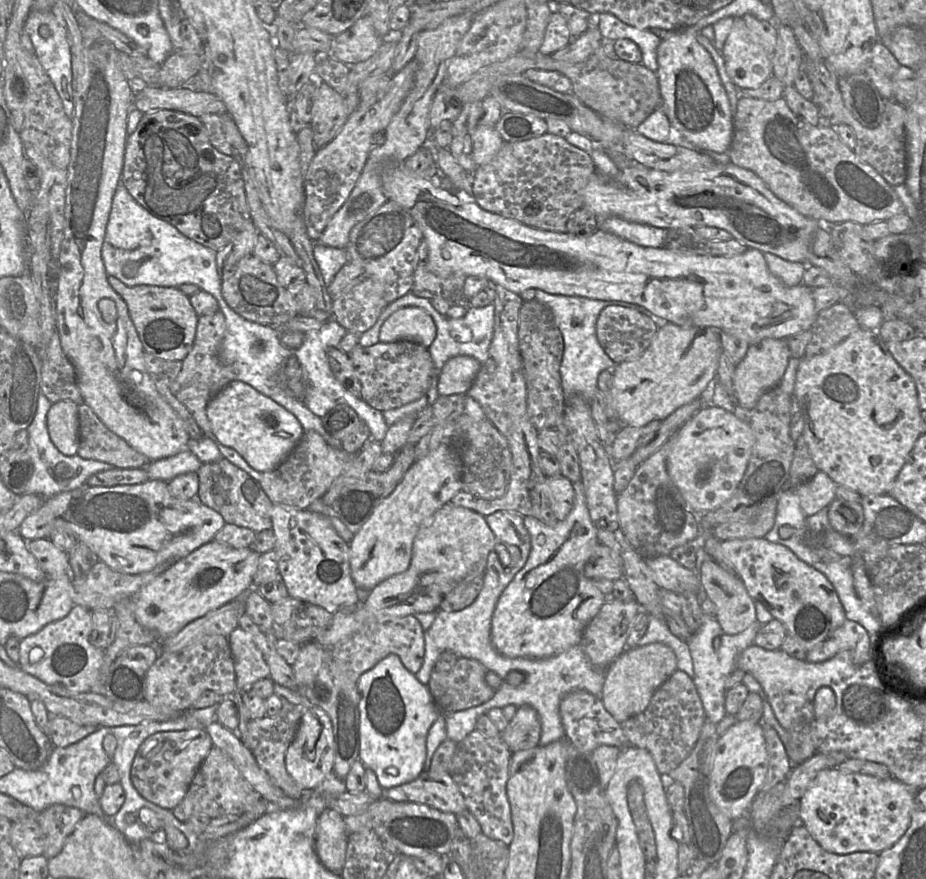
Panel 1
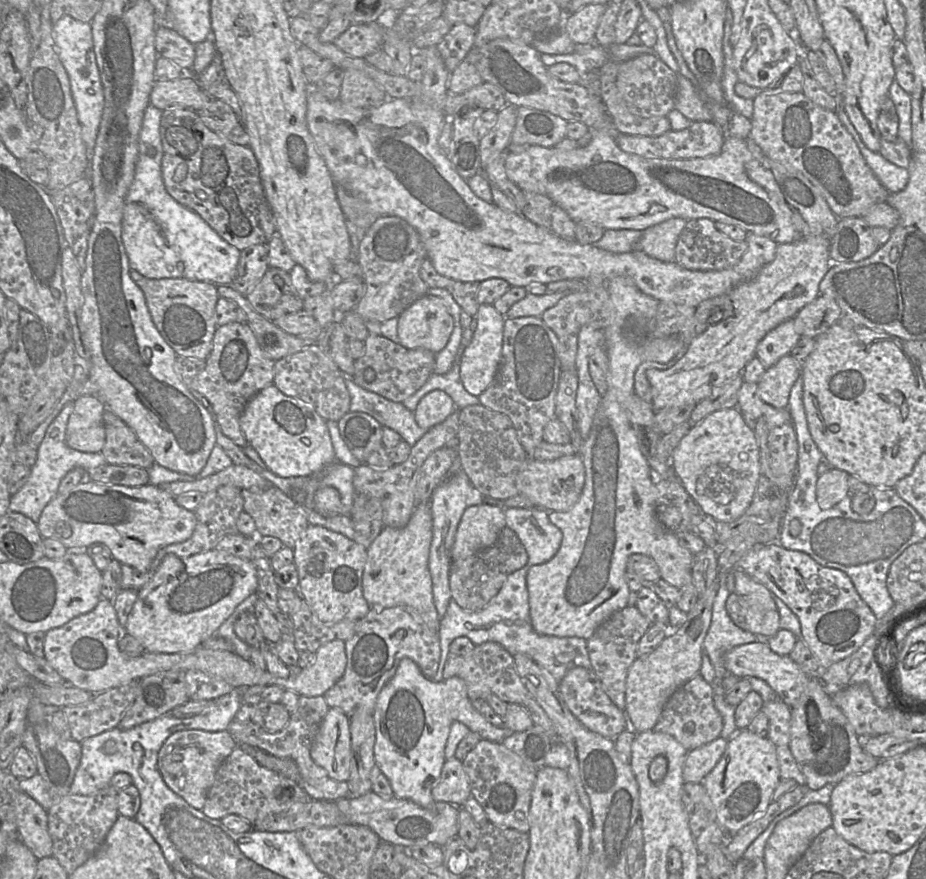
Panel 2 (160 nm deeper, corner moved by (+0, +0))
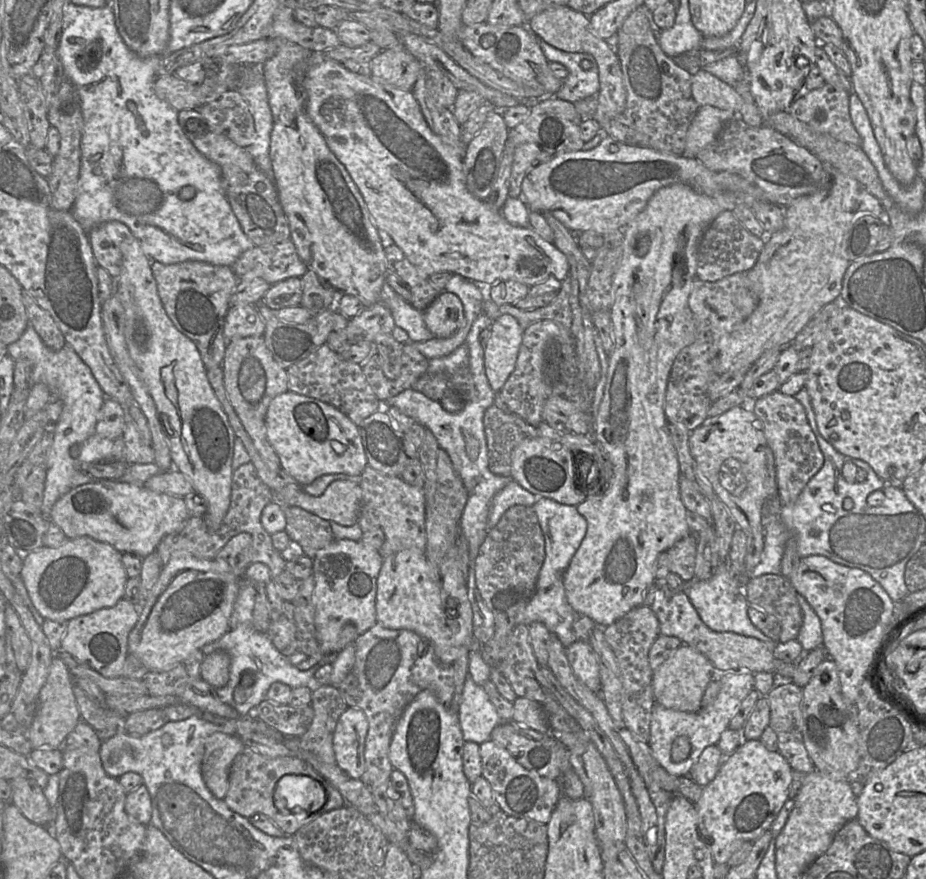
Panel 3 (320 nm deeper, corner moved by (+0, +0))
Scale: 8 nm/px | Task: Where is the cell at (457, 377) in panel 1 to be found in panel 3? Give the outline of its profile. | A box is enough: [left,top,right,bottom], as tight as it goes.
[484,314,523,392]

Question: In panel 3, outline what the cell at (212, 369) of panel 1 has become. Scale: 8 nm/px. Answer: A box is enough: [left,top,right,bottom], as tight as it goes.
[222,337,288,469]

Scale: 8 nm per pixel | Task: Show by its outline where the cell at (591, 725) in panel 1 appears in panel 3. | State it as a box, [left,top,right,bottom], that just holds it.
[566,641,600,695]

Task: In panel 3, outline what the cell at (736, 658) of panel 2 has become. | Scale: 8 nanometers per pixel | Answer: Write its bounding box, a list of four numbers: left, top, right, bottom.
[650,581,796,681]

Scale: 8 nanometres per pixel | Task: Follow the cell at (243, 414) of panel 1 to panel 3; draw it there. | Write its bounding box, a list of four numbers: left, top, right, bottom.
[265,391,368,486]

